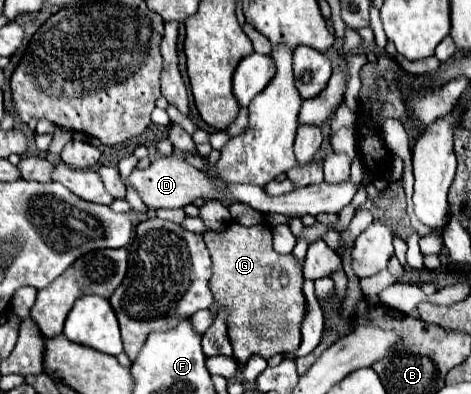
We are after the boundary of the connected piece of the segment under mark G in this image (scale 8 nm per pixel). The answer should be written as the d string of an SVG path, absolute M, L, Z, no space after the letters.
M229 223L223 231L207 231L205 243L213 263L213 275L209 289L215 301L229 309L227 327L233 345L233 357L239 363L247 363L251 355L261 355L271 359L277 353L295 353L301 345L301 323L307 313L307 301L303 295L303 263L295 259L293 253L281 255L273 249L273 233L267 223L245 227L241 223Z

